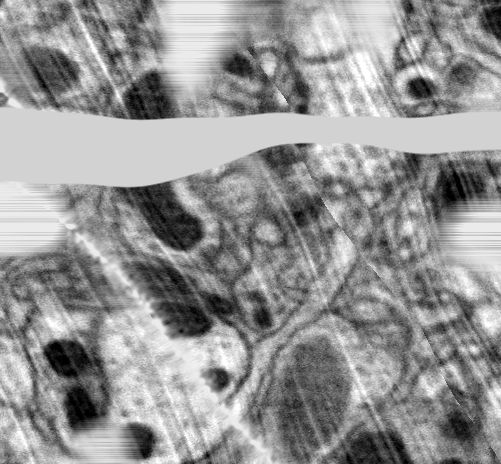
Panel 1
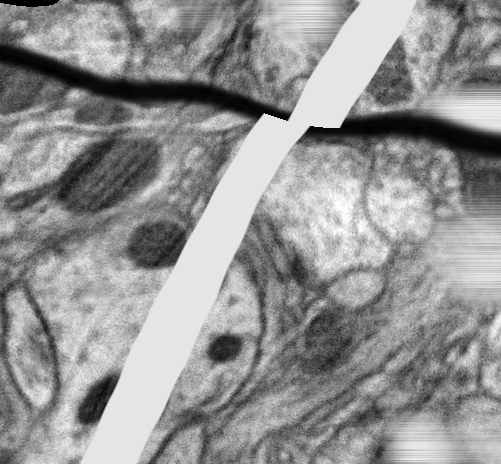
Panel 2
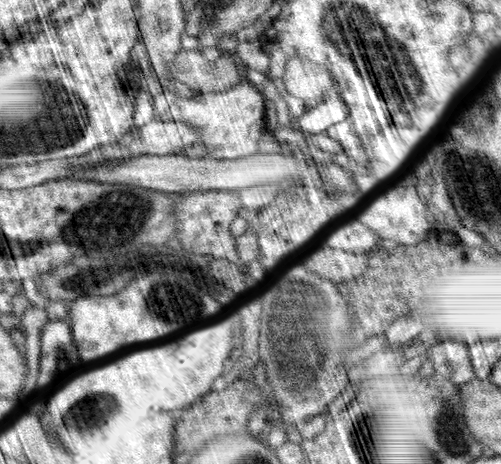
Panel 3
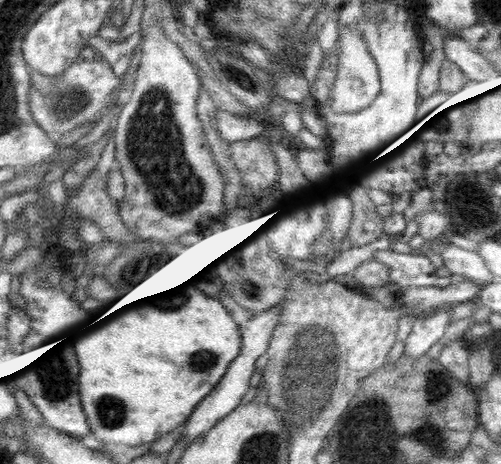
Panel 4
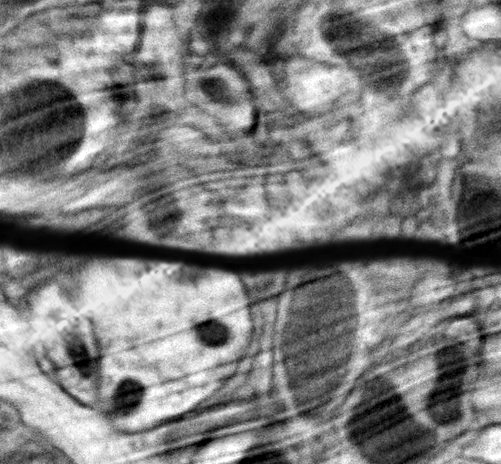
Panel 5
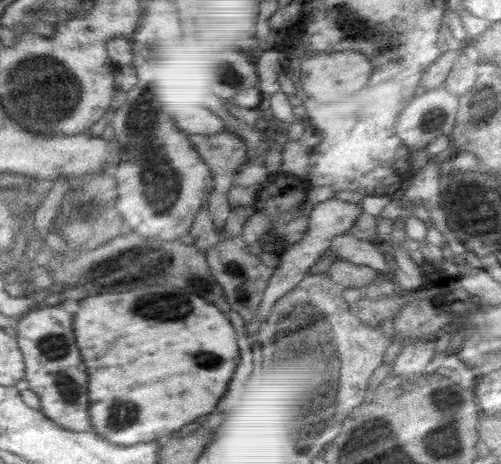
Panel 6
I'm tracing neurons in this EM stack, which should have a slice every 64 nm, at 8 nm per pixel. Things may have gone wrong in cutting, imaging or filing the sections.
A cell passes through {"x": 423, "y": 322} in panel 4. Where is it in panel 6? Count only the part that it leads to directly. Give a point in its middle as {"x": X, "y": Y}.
{"x": 413, "y": 359}

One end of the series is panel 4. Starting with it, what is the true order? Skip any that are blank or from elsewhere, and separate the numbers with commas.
4, 1, 6, 5, 3, 2

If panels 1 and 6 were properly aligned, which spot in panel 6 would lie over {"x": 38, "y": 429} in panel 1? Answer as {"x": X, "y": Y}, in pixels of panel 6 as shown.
{"x": 27, "y": 406}

